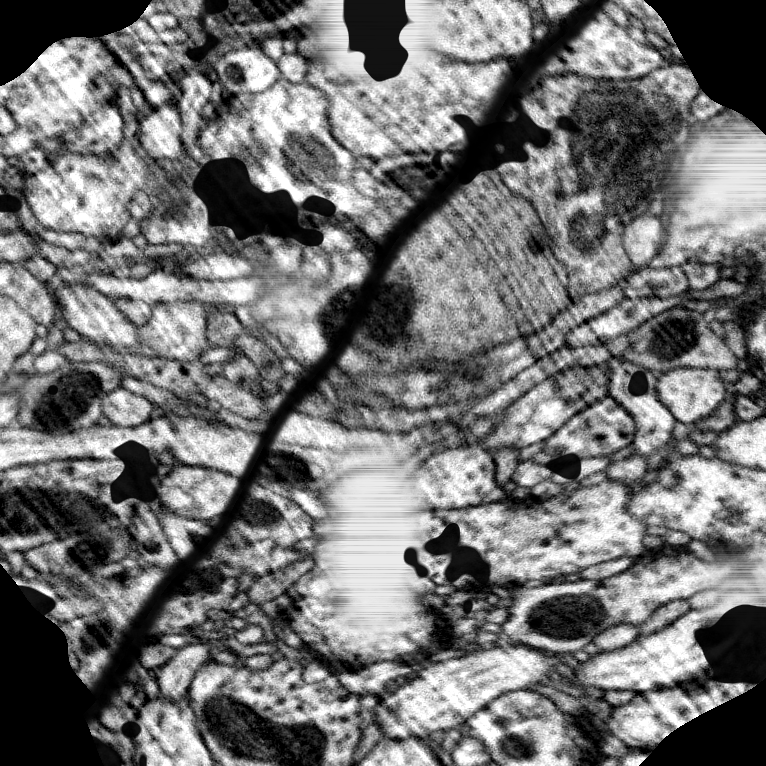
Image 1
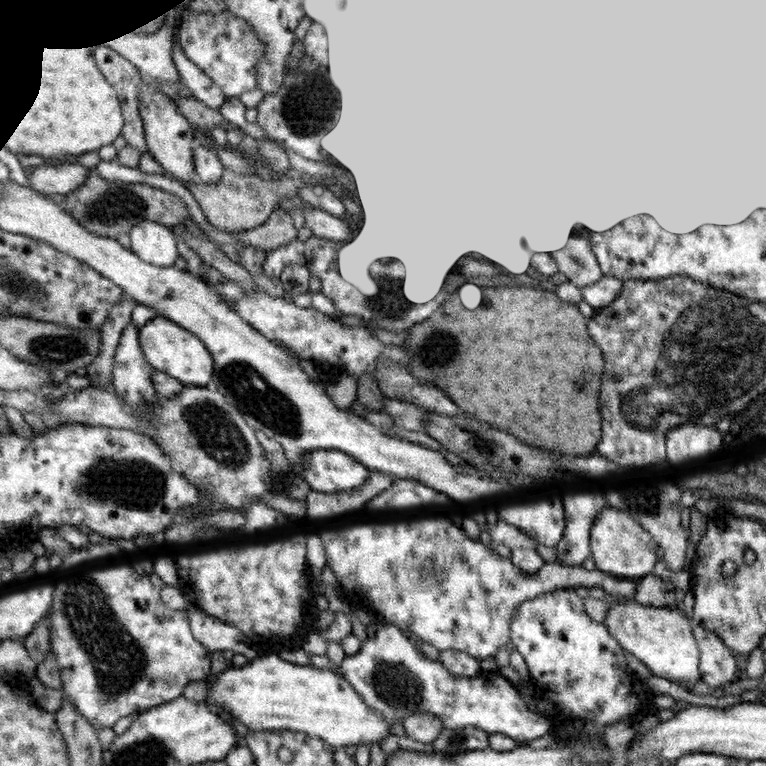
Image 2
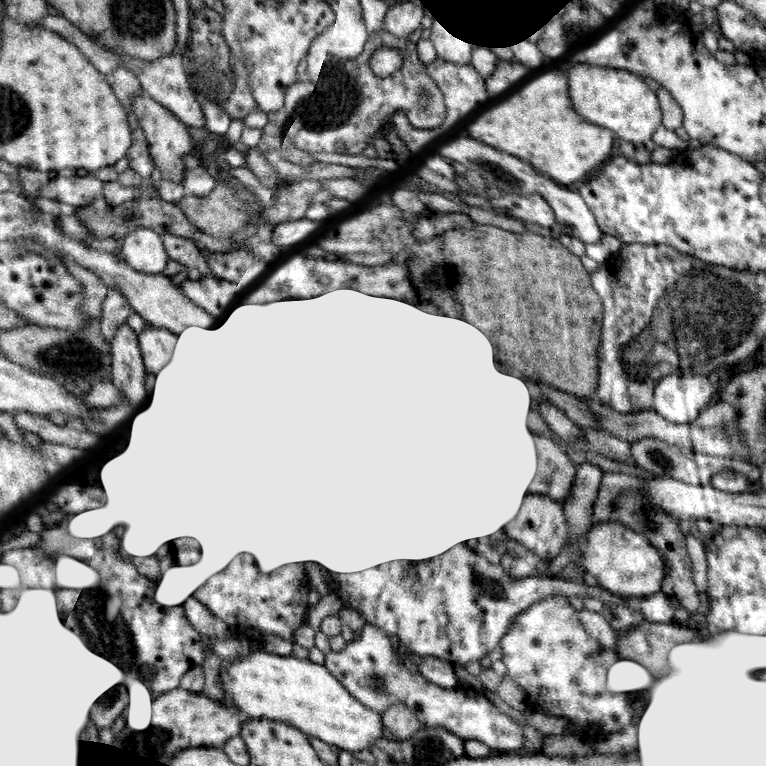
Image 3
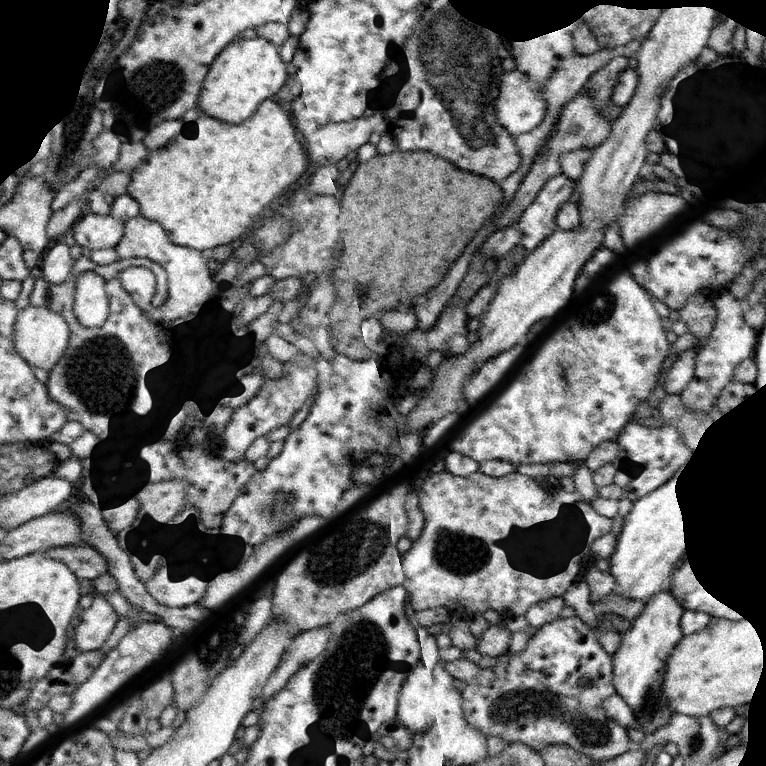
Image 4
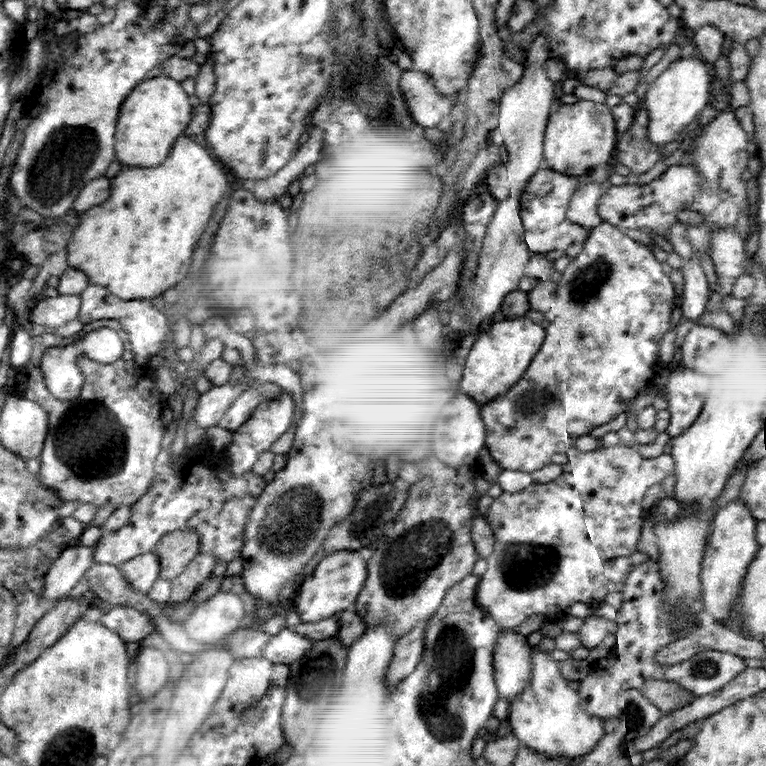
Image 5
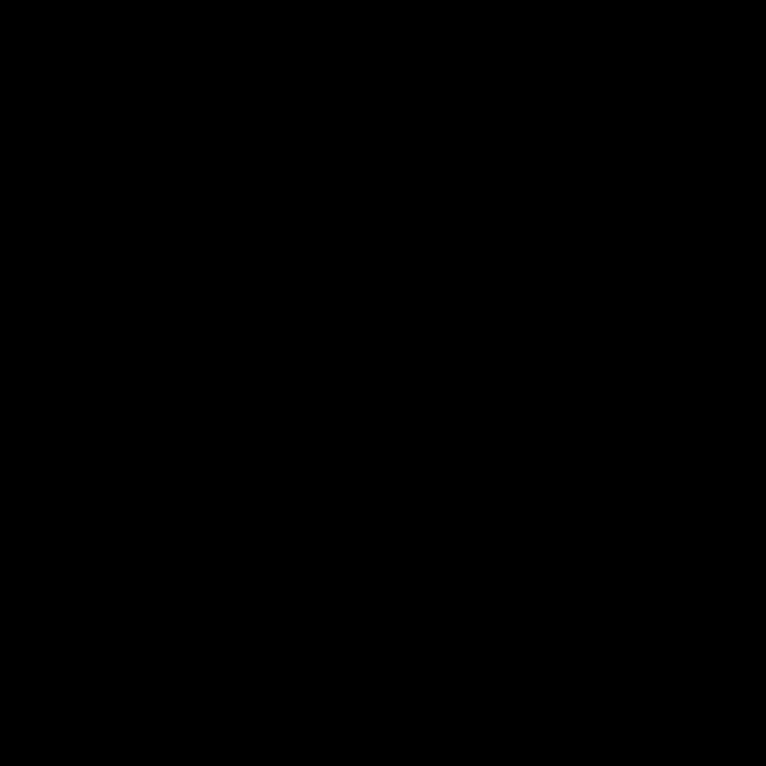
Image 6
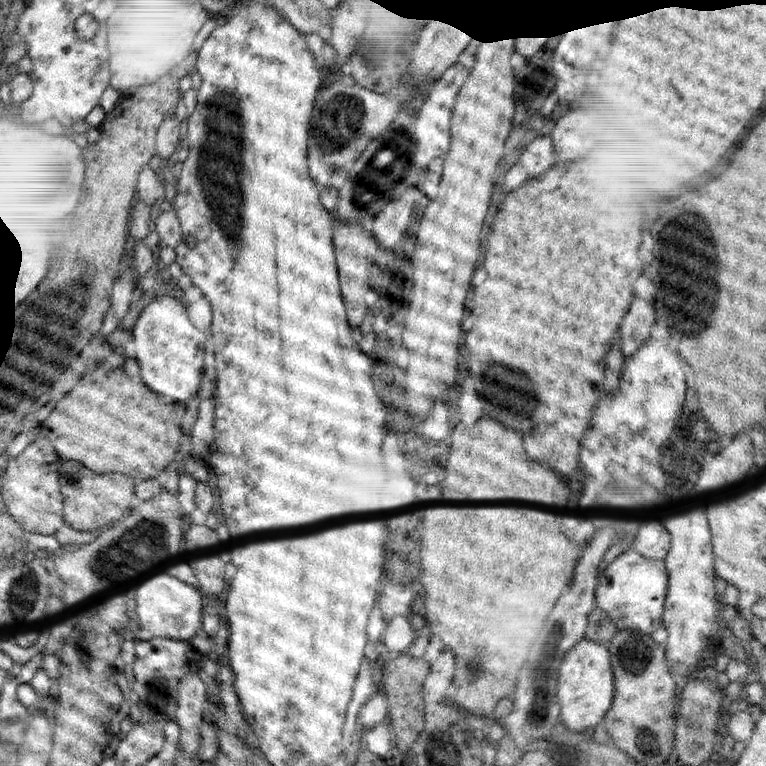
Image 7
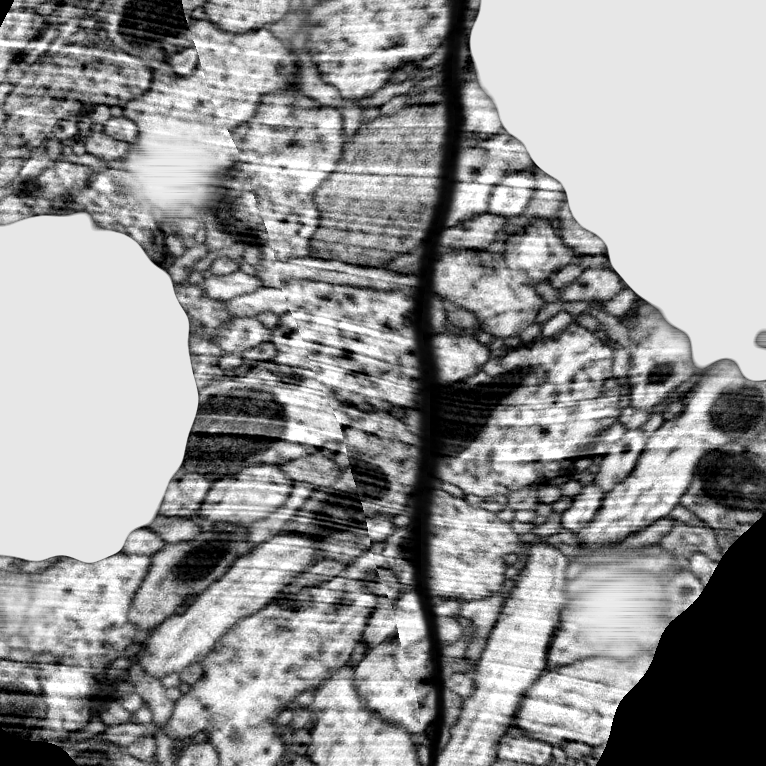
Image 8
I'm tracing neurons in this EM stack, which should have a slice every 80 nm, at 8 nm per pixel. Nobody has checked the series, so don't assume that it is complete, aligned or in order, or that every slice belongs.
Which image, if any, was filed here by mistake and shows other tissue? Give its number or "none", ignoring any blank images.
7

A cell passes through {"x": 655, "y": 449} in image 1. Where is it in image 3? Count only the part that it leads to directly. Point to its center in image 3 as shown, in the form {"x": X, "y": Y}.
{"x": 587, "y": 477}

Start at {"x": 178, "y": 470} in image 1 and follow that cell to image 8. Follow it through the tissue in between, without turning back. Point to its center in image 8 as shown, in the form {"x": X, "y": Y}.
{"x": 245, "y": 497}

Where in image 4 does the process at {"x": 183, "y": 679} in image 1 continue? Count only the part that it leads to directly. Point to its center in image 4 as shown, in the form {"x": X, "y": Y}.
{"x": 421, "y": 701}

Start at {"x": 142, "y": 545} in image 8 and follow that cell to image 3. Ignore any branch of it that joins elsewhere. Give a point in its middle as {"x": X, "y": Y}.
{"x": 126, "y": 355}

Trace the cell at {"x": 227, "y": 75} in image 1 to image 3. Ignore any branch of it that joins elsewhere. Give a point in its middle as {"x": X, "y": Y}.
{"x": 450, "y": 41}

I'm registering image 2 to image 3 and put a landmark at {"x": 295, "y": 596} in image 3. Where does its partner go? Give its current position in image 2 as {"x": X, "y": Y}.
{"x": 301, "y": 600}

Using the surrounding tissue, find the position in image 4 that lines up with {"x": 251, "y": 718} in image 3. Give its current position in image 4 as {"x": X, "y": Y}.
{"x": 666, "y": 596}

